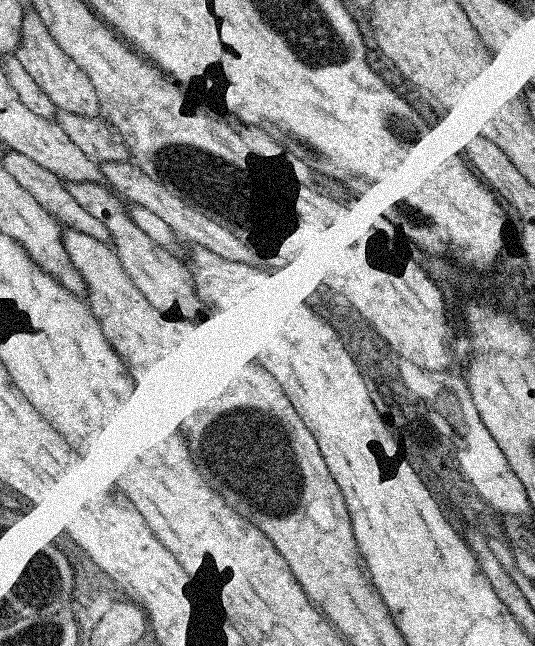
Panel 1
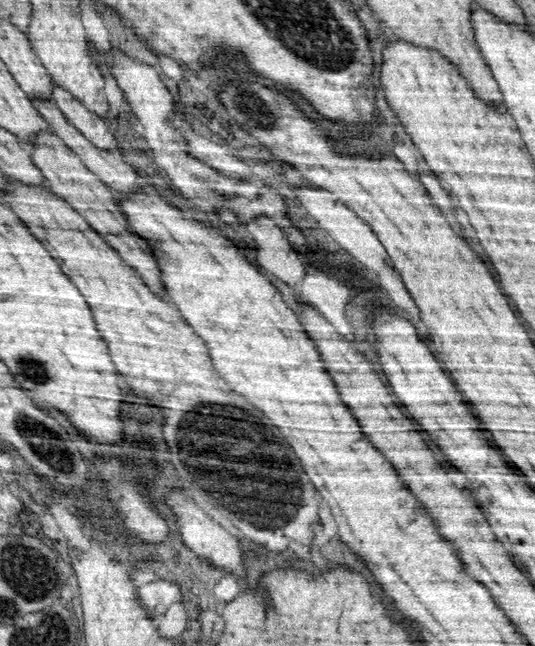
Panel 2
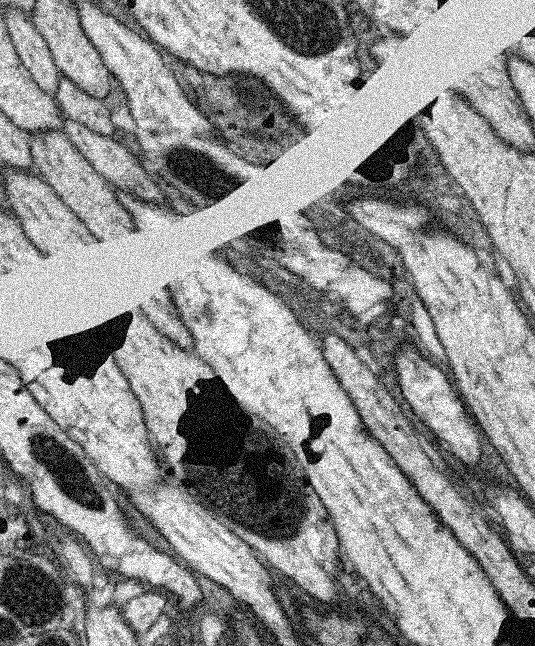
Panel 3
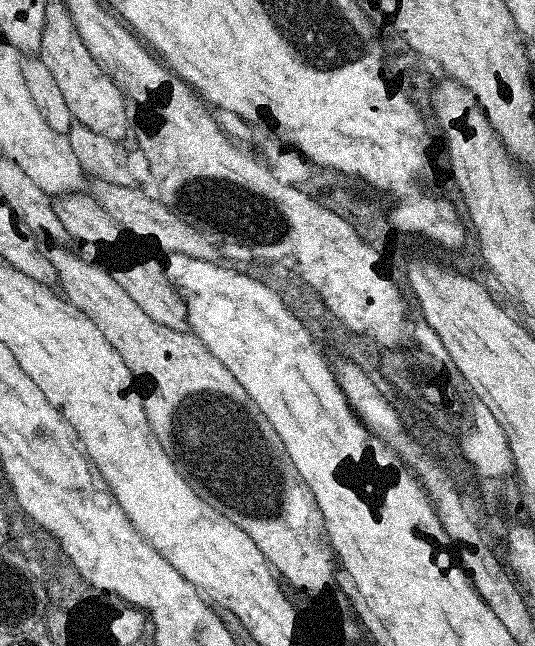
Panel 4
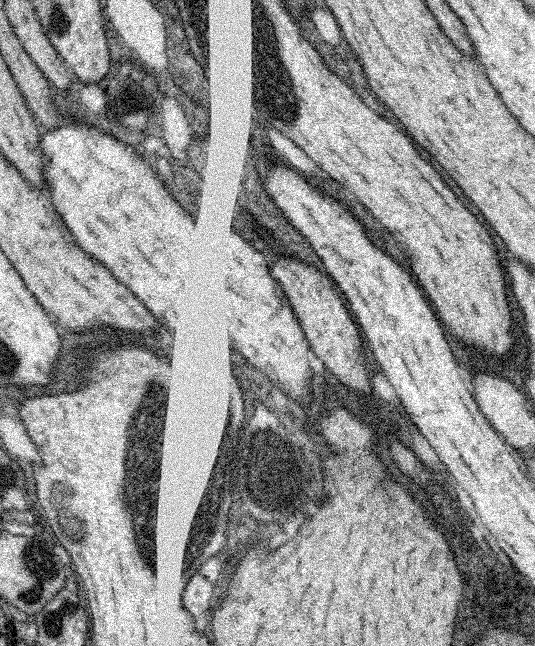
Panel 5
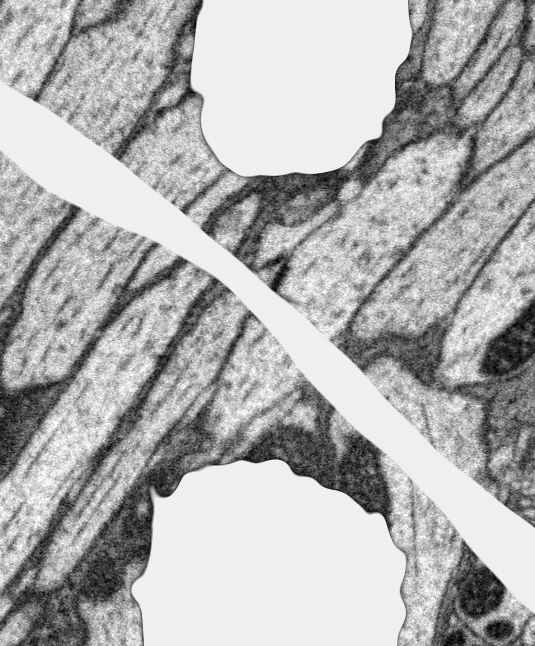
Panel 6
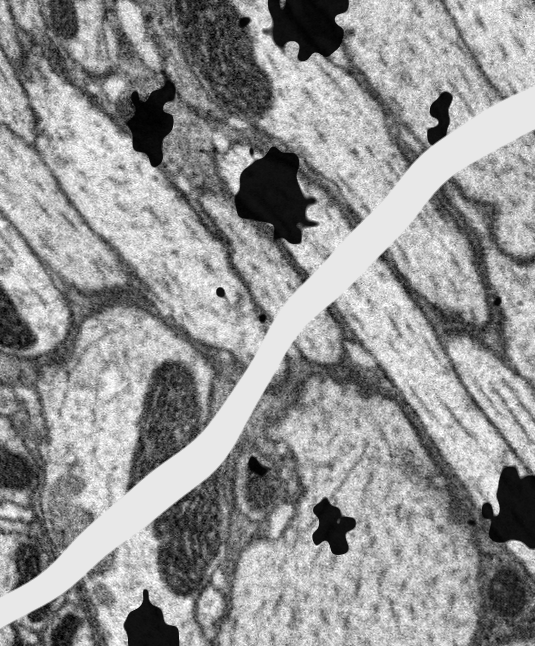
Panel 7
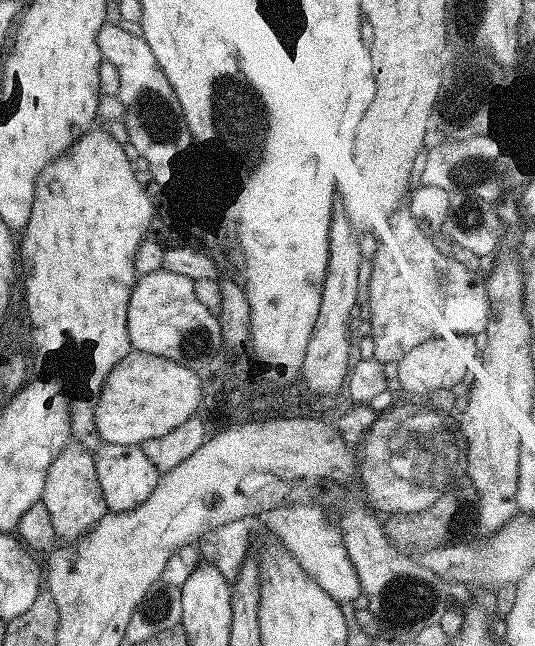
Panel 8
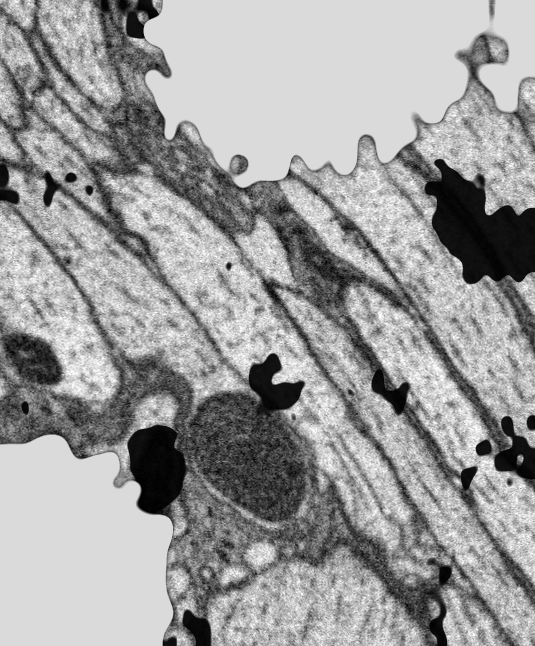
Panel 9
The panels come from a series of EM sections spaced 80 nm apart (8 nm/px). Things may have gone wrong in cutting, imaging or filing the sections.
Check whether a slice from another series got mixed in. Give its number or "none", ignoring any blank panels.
8

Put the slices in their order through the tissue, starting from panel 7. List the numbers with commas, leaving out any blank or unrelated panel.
7, 5, 6, 9, 2, 3, 4, 1

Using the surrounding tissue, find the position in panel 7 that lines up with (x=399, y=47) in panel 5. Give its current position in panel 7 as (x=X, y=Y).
(x=384, y=19)

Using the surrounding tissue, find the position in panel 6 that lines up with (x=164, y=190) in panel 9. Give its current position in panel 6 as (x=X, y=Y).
(x=387, y=180)

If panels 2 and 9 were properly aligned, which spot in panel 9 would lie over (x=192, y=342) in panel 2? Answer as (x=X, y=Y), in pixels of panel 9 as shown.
(x=198, y=332)

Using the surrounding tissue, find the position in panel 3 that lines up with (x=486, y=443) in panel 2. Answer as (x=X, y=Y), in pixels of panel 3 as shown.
(x=499, y=463)

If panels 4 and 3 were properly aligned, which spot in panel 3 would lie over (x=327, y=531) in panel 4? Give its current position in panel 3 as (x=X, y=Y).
(x=347, y=555)

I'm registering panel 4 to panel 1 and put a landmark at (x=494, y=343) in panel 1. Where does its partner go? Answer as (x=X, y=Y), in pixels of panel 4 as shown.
(x=481, y=335)

